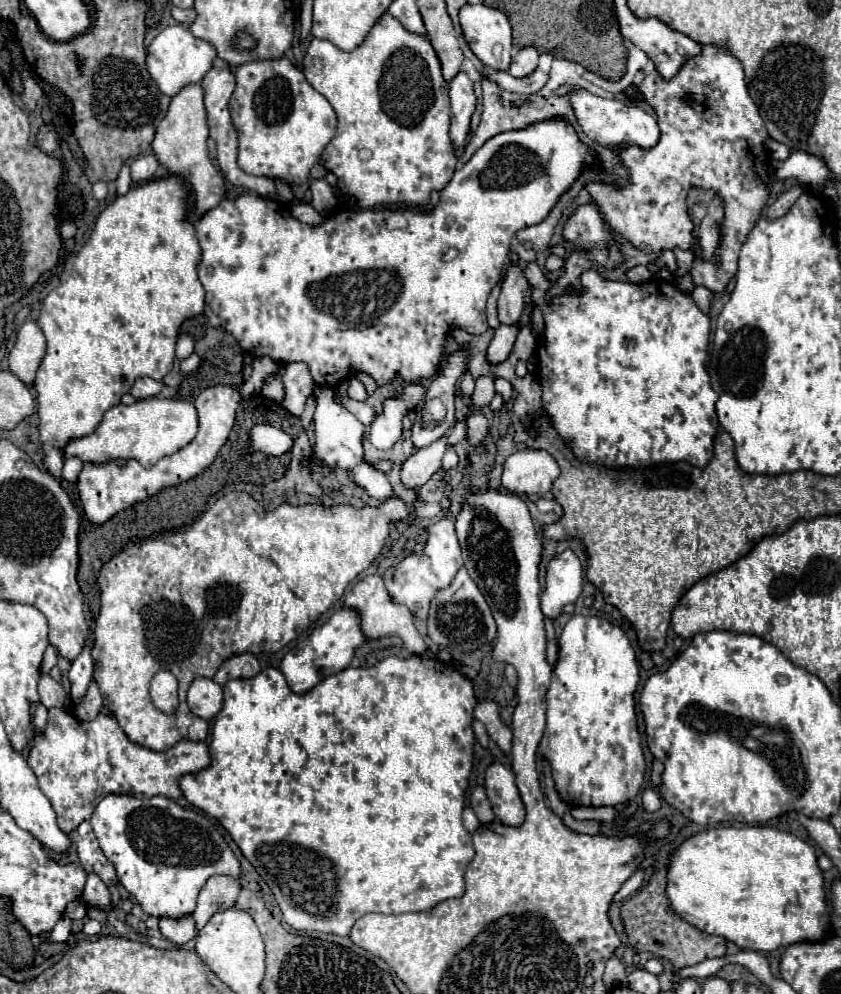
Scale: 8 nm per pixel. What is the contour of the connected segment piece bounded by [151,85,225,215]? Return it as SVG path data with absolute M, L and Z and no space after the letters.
M187 85L171 99L165 119L157 125L151 147L159 165L163 165L171 175L181 177L191 185L195 195L193 207L197 215L203 215L205 211L217 207L225 197L223 175L215 169L215 165L207 155L207 137L209 137L209 127L207 127L207 113L203 107L203 89L201 85Z

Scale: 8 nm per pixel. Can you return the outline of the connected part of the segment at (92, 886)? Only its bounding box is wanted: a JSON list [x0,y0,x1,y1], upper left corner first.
[83,873,113,909]

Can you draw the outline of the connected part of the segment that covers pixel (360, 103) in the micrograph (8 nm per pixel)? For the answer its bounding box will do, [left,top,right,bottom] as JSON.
[303,13,457,209]

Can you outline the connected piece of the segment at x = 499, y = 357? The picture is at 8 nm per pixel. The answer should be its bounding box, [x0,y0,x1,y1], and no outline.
[487,325,519,363]

